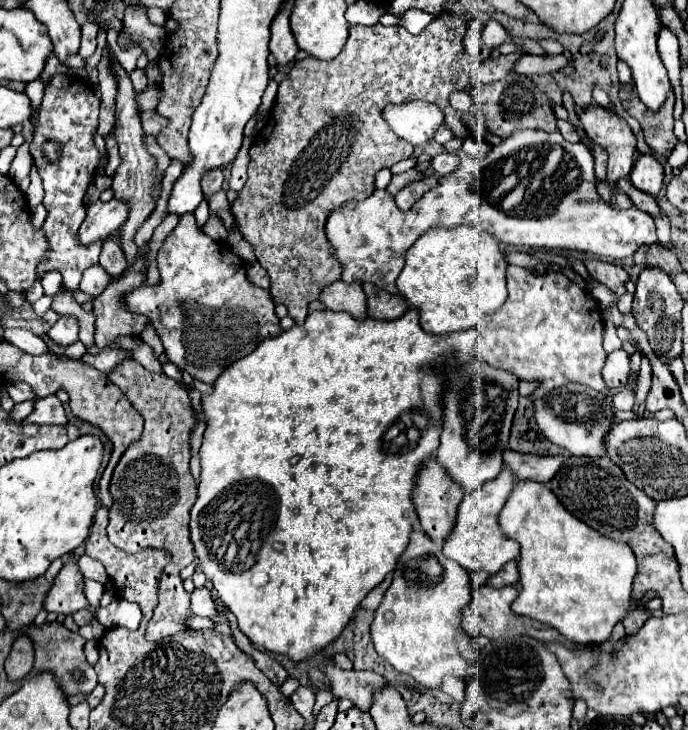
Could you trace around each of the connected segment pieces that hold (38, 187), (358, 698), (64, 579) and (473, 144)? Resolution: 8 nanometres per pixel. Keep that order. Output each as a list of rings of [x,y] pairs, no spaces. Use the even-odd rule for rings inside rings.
[[[32,167],[32,175],[30,175],[30,184],[25,195],[27,205],[30,209],[42,203],[44,197],[44,190],[41,177],[40,175],[38,175],[38,169],[36,169],[36,167]]]
[[[330,659],[324,661],[320,669],[328,675],[334,697],[350,699],[360,711],[368,711],[374,701],[374,693],[390,685],[382,675],[374,671],[342,671],[334,667]]]
[[[72,555],[70,561],[60,569],[58,577],[54,579],[54,585],[44,599],[44,609],[48,613],[72,615],[86,607],[88,599],[84,595],[84,575],[80,573],[76,557]]]
[[[468,137],[464,141],[464,145],[460,147],[460,155],[470,155],[470,157],[476,157],[476,159],[484,159],[486,153],[488,153],[488,147],[480,141],[474,141],[472,137]]]

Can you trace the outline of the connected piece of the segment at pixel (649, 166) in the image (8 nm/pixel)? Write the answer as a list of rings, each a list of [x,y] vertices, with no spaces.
[[[638,155],[630,173],[632,185],[656,197],[662,189],[662,179],[664,179],[662,165],[652,155]]]

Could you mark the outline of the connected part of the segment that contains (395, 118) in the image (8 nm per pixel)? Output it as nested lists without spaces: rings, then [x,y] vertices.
[[[424,101],[386,105],[382,115],[388,121],[390,129],[414,147],[430,141],[436,129],[444,123],[444,113],[440,111],[440,107]]]

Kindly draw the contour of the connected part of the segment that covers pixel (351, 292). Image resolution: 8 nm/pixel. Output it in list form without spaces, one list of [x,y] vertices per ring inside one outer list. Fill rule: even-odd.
[[[332,283],[320,293],[320,301],[330,309],[330,311],[346,311],[356,319],[366,319],[366,293],[362,289],[362,283]]]

